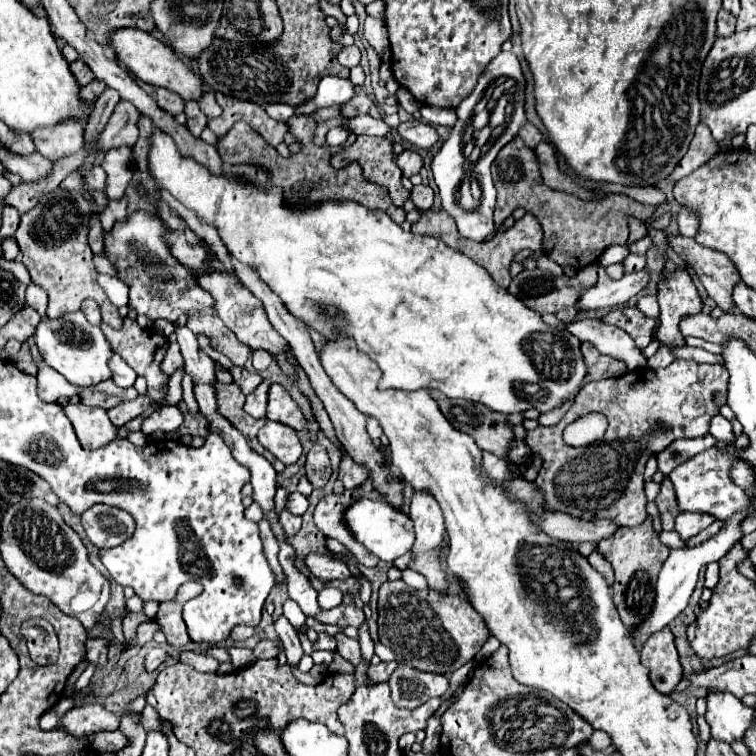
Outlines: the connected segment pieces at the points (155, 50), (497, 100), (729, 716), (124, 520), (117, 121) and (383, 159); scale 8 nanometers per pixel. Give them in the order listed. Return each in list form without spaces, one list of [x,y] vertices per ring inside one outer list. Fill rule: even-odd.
[[[115,29],[109,35],[109,47],[115,55],[115,59],[127,69],[131,71],[137,79],[153,85],[153,87],[165,87],[169,91],[175,91],[177,95],[181,95],[185,101],[193,99],[199,101],[201,93],[203,93],[203,81],[199,75],[195,75],[181,59],[179,55],[165,45],[163,41],[155,39],[151,33],[147,31],[139,31],[139,29]]]
[[[513,51],[499,53],[479,77],[479,83],[473,89],[471,97],[467,97],[463,105],[459,105],[459,121],[455,123],[451,137],[433,157],[431,171],[439,187],[443,211],[447,211],[455,219],[457,229],[465,239],[481,243],[499,231],[499,227],[493,223],[495,187],[491,179],[491,163],[495,161],[501,147],[505,147],[527,123],[525,85],[527,81],[517,55]],[[471,185],[479,187],[479,201],[473,201],[475,191],[471,191]]]
[[[709,691],[707,715],[711,737],[717,741],[741,741],[755,721],[755,709],[747,709],[735,695],[723,691]]]
[[[101,503],[83,511],[81,523],[89,541],[97,547],[115,547],[131,537],[135,529],[135,521],[127,511]]]
[[[121,99],[99,137],[101,149],[109,151],[111,147],[123,145],[132,148],[139,139],[137,119],[139,119],[137,107],[131,101]]]
[[[361,135],[347,151],[337,153],[331,159],[331,165],[341,169],[351,161],[357,161],[363,167],[363,173],[369,181],[387,187],[397,207],[409,199],[409,191],[401,185],[401,169],[395,163],[395,153],[391,151],[389,139]]]

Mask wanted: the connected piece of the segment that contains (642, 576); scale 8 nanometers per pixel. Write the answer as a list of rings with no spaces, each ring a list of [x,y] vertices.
[[[649,515],[641,525],[619,527],[611,537],[599,541],[599,551],[613,565],[615,571],[613,601],[619,609],[625,627],[631,627],[635,621],[647,617],[647,609],[651,609],[651,599],[655,595],[655,581],[663,561],[669,557],[669,547],[659,541],[657,531],[653,529],[653,517]]]

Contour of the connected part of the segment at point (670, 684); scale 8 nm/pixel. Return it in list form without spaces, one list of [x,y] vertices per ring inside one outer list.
[[[669,627],[653,633],[641,649],[641,663],[649,669],[649,679],[657,691],[669,695],[681,681],[681,665]]]

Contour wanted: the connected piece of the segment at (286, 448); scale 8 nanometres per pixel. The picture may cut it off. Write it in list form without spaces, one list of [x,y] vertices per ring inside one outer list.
[[[267,421],[261,427],[257,439],[267,451],[271,451],[285,465],[295,463],[301,455],[301,443],[299,443],[295,431],[289,429],[287,425],[283,425],[283,423],[279,425],[275,421]]]

